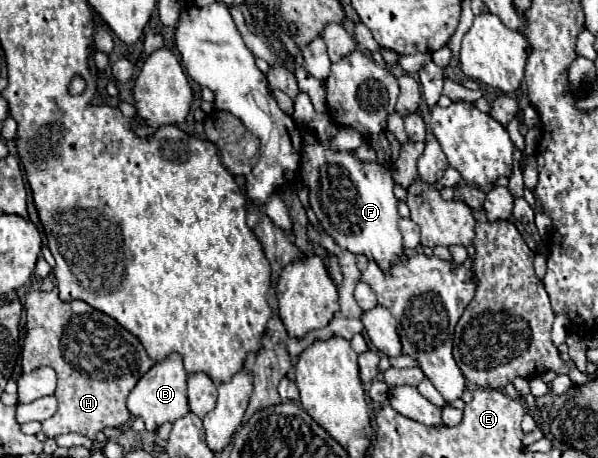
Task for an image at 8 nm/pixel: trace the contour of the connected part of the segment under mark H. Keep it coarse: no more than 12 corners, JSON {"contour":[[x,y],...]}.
{"contour":[[57,289],[25,297],[23,371],[53,367],[47,437],[131,419],[155,365],[141,341]]}

